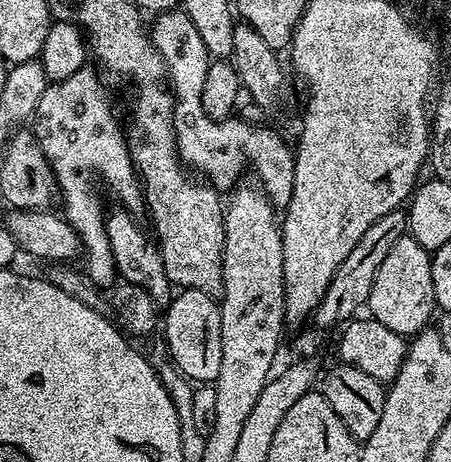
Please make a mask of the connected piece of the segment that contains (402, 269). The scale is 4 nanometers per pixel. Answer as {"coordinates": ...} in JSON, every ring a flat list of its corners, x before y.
{"coordinates":[[408,234,401,236,399,242,395,242,395,246,391,246,391,250,387,250,387,258,383,258,383,266,379,266,379,270,375,274,375,282,371,286,371,294,367,305,367,312,370,317,379,322,383,322,383,326,387,326,387,330,395,330,395,334,412,338,419,332,425,331,430,327,429,320,435,313,435,290,431,286,431,253,423,246,419,246,419,242,415,242,415,238]]}

